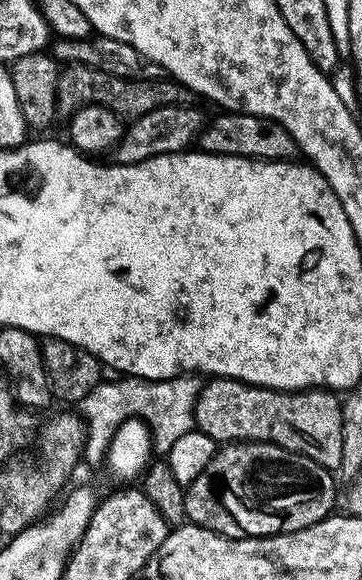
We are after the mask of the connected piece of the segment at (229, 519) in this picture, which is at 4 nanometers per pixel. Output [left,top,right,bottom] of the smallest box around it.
[185,442,335,540]

